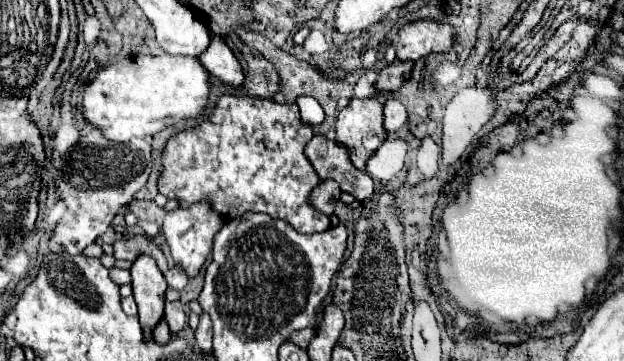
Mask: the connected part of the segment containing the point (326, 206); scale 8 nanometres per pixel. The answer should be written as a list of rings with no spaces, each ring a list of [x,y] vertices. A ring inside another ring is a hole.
[[[322,180],[308,196],[308,204],[312,208],[316,208],[318,212],[326,214],[326,216],[332,216],[334,208],[336,208],[336,202],[340,200],[340,188],[336,186],[336,182],[332,180]]]

